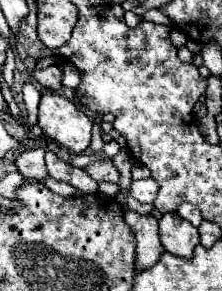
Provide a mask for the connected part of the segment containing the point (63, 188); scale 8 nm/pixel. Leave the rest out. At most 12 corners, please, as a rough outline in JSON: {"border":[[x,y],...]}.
{"border":[[51,176],[43,182],[51,192],[59,196],[82,194],[67,182],[57,182]]}

